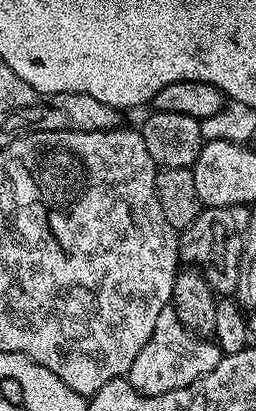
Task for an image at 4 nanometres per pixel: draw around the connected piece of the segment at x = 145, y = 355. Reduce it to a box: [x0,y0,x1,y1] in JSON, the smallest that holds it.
[127,303,222,395]

